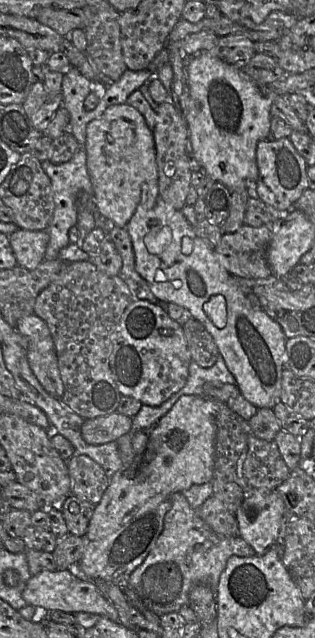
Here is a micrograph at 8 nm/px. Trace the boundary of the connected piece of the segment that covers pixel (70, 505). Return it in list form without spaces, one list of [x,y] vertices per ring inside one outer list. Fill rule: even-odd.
[[[70,494],[60,503],[69,533],[84,537],[96,505],[80,499],[75,494]]]

